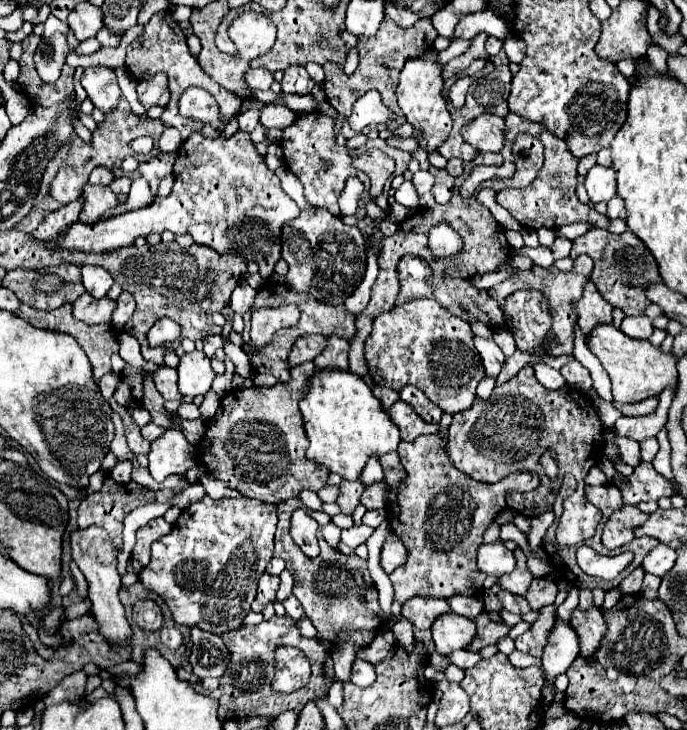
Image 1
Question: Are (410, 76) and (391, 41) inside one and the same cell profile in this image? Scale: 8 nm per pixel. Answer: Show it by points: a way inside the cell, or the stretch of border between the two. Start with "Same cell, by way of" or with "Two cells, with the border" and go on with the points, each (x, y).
Two cells, with the border (406, 122), (404, 113), (400, 110), (395, 97), (400, 72), (410, 58), (421, 57), (431, 47)

